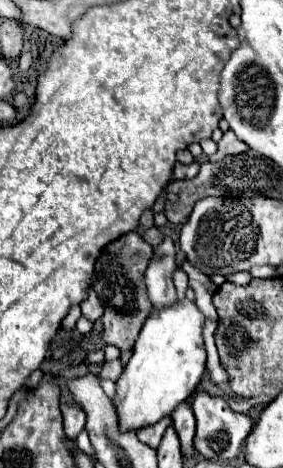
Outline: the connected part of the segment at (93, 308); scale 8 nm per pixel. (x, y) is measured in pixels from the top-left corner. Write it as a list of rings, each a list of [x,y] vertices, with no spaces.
[[[91,289],[87,291],[87,299],[81,303],[81,311],[83,311],[83,315],[85,315],[87,319],[91,319],[91,321],[97,321],[97,319],[103,315],[103,307],[101,307],[97,295],[95,295]]]

